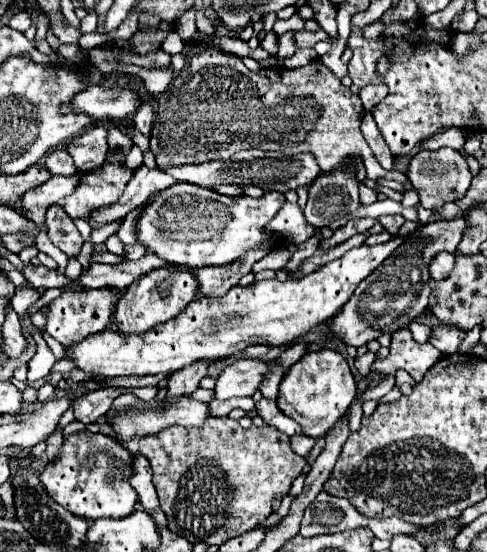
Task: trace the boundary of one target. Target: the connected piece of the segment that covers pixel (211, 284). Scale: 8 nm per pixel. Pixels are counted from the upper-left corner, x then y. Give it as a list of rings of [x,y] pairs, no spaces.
[[[253,248],[253,252],[247,252],[245,256],[241,256],[237,262],[225,264],[225,266],[209,266],[209,268],[197,268],[195,274],[199,274],[199,282],[201,282],[201,290],[199,296],[223,296],[227,294],[233,286],[237,286],[237,282],[251,272],[251,264],[255,264],[257,260],[261,260],[263,256],[267,256],[267,248]]]

